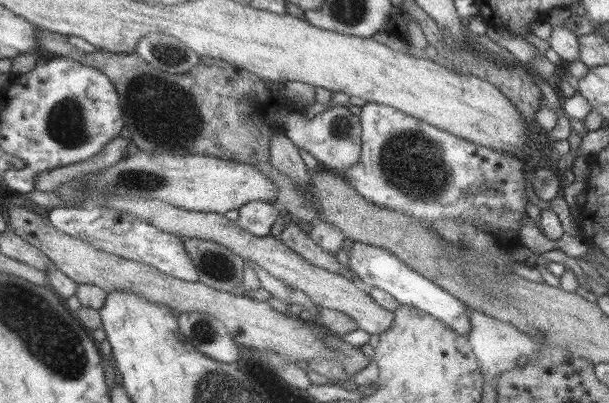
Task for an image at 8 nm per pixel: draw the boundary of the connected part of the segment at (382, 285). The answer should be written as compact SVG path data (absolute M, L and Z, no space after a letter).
M352 241L348 251L348 259L349 268L352 268L351 270L356 273L356 276L367 289L378 288L393 296L399 305L412 306L416 310L422 310L422 312L434 316L436 320L440 320L448 328L452 328L456 334L466 337L466 334L470 332L470 317L468 317L466 305L439 288L434 282L408 268L394 254L390 254L390 251L360 241Z

